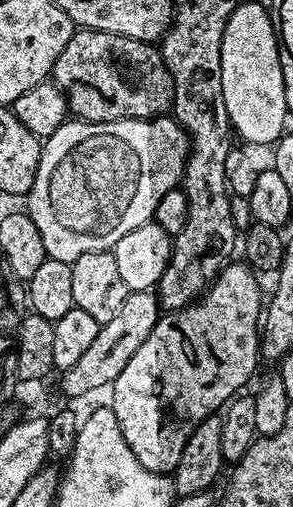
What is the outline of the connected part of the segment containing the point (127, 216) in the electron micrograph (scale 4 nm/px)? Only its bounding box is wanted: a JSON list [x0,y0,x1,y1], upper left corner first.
[24,117,190,263]

